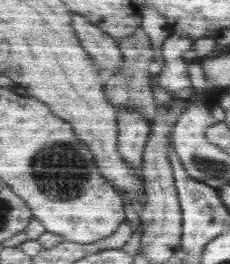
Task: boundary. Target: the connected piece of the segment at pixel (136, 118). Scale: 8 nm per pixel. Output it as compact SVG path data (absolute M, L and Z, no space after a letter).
M121 109L116 114L116 121L118 124L118 151L125 162L136 170L141 182L144 182L141 168L142 152L150 135L150 126L142 118L140 112L131 109Z

